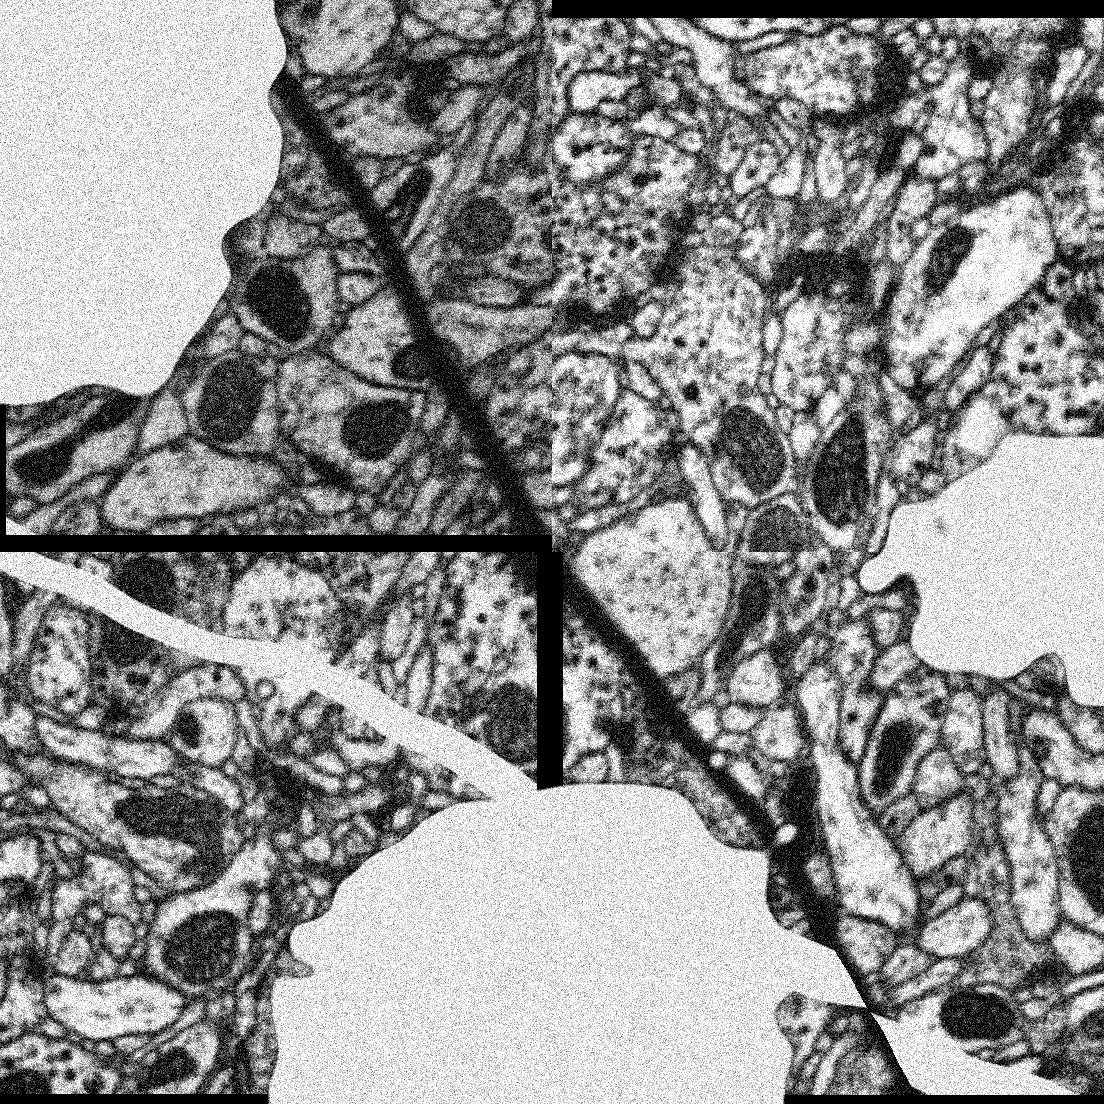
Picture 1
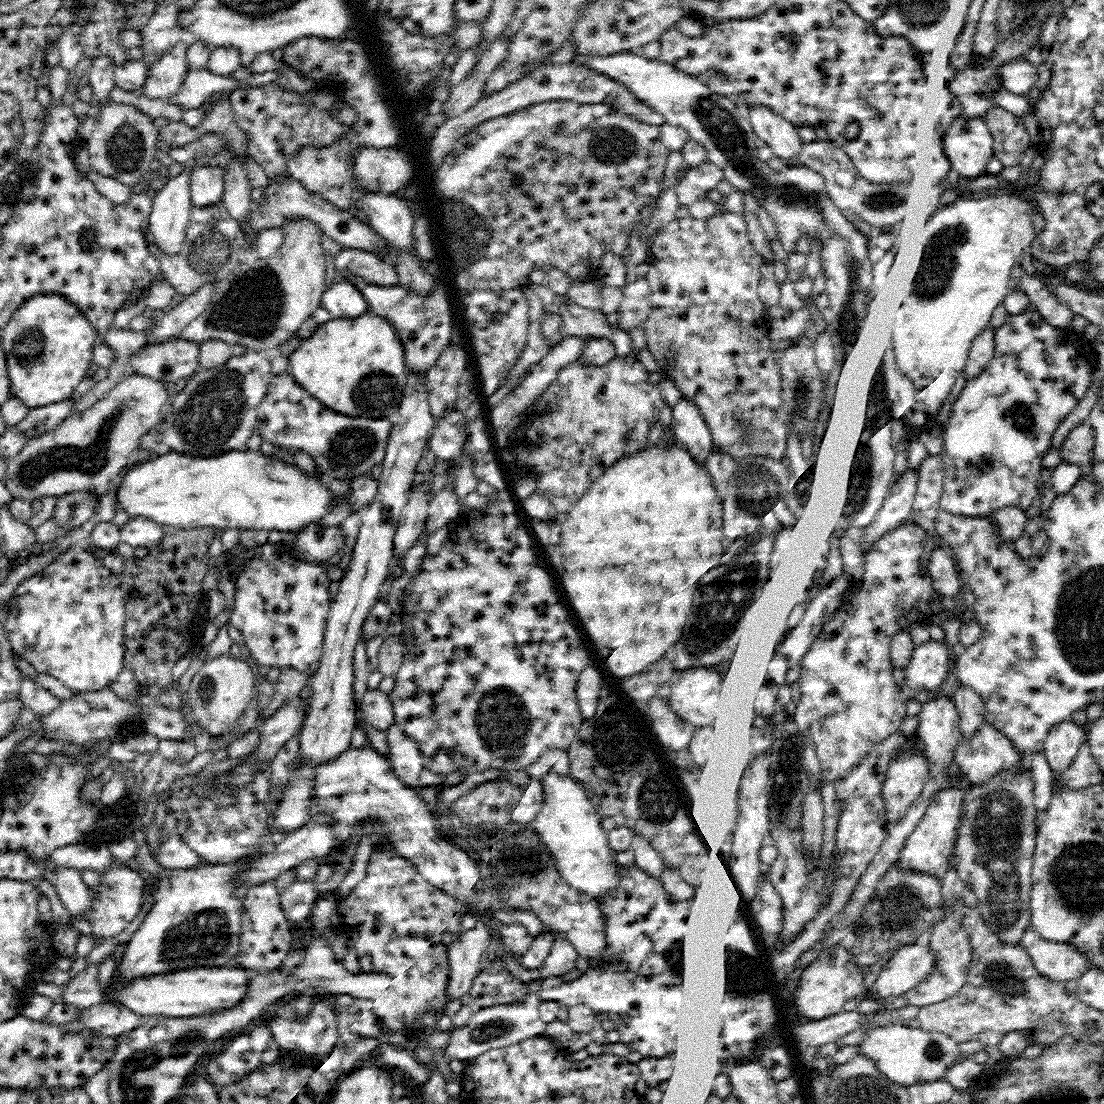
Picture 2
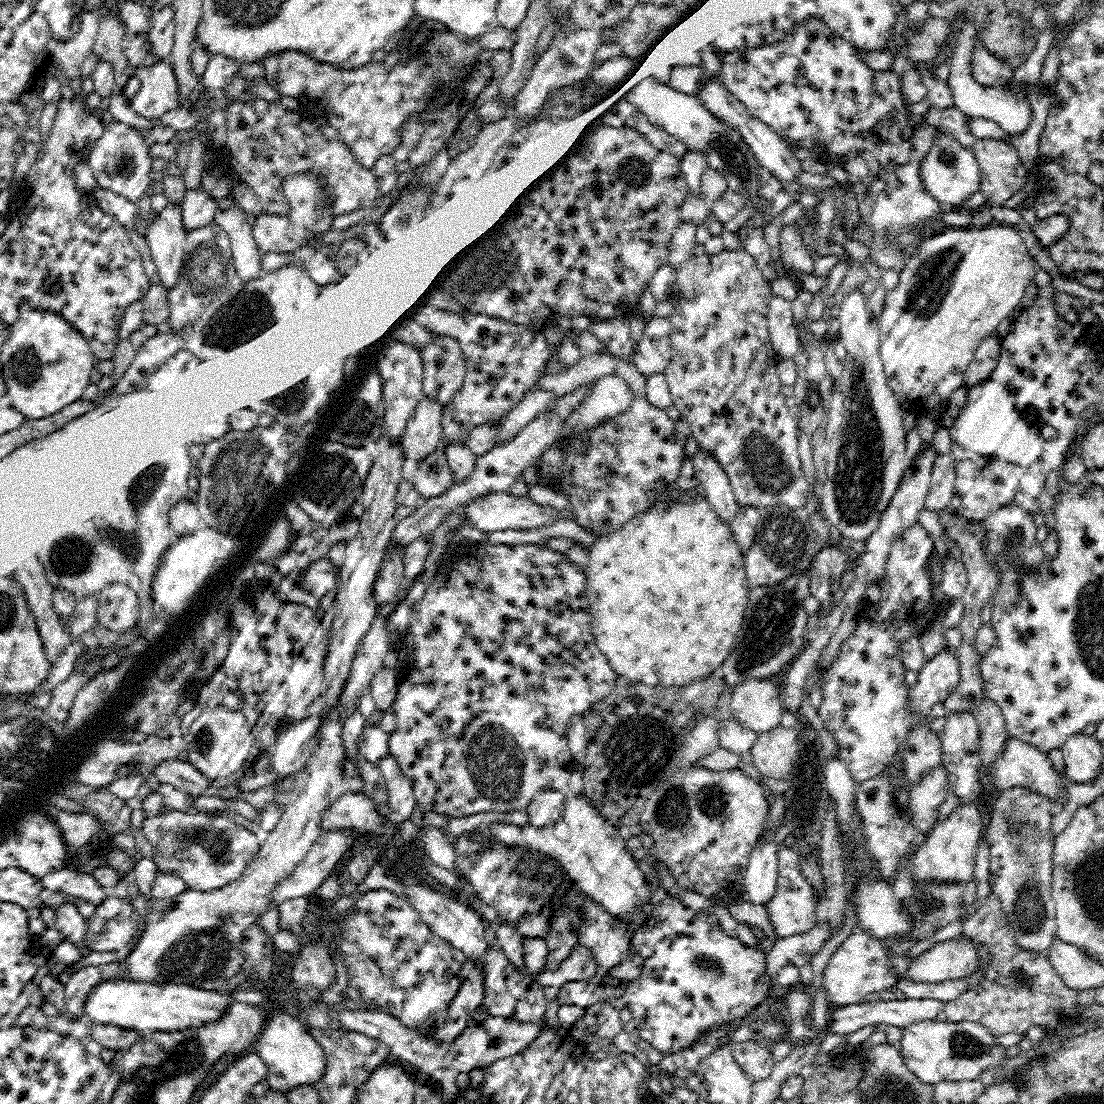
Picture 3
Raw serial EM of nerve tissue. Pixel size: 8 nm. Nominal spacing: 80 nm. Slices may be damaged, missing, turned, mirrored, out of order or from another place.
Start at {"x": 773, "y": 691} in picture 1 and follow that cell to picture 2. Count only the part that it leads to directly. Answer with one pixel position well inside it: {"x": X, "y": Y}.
{"x": 697, "y": 694}

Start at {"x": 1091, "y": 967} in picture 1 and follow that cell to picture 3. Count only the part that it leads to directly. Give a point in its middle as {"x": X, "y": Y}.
{"x": 1078, "y": 971}

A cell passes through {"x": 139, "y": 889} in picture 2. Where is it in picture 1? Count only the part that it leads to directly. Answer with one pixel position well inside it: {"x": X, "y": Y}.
{"x": 116, "y": 936}

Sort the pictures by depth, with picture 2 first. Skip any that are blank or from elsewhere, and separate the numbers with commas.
2, 3, 1

